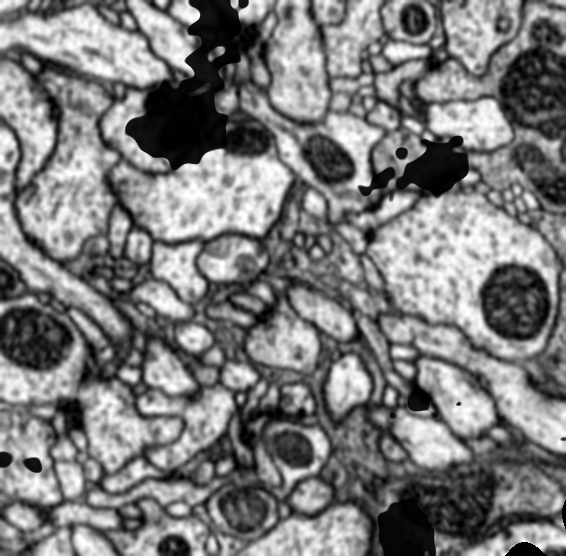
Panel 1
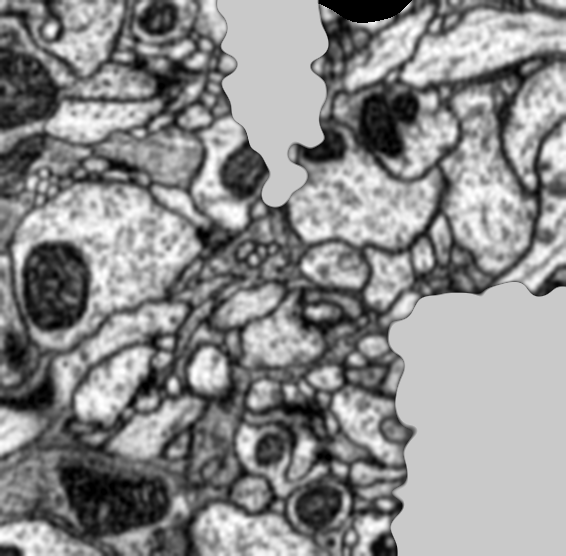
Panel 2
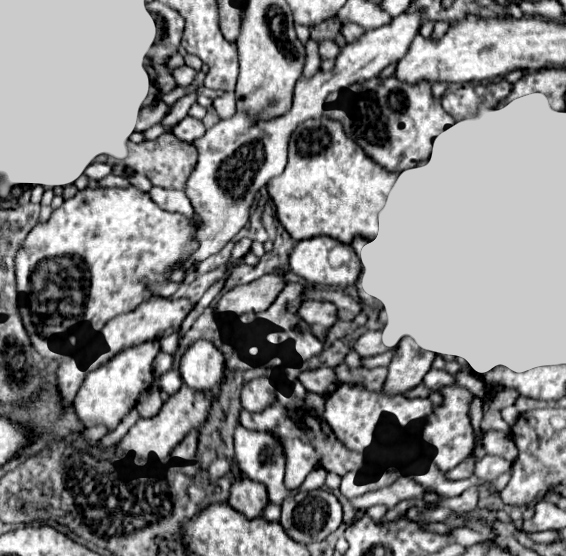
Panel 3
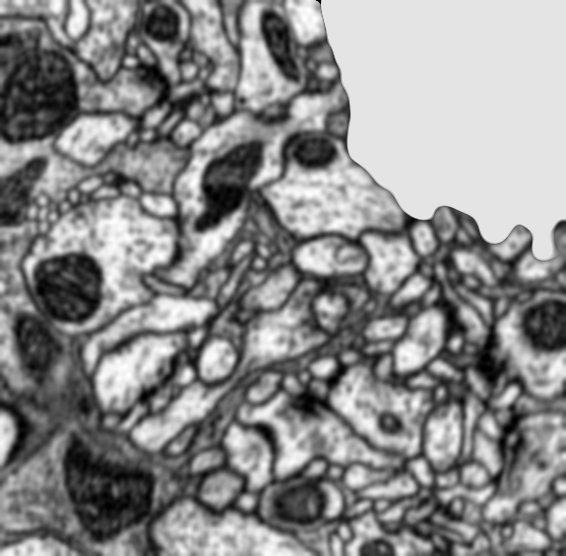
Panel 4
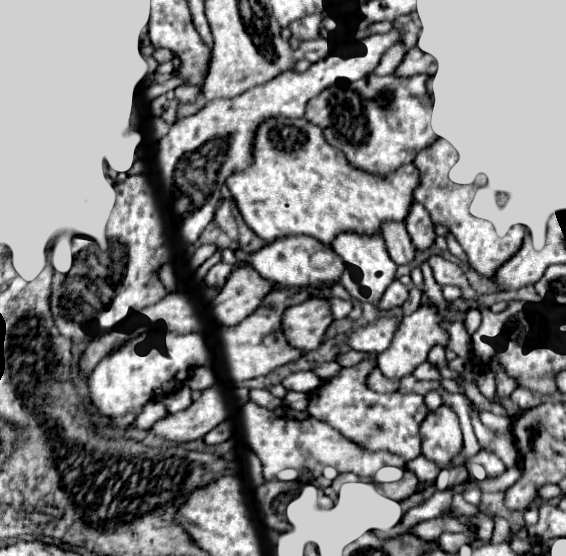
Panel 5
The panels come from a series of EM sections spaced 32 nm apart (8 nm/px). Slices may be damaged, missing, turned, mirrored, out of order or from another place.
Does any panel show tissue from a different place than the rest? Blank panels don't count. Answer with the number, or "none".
none

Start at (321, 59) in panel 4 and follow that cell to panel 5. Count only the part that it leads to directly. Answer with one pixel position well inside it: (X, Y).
(306, 30)

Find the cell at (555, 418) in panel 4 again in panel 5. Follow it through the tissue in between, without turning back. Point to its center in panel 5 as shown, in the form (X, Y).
(557, 435)

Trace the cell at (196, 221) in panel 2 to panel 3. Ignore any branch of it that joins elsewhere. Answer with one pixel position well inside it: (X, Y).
(175, 202)

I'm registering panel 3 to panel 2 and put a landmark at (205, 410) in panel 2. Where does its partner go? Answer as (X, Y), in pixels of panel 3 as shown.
(204, 410)

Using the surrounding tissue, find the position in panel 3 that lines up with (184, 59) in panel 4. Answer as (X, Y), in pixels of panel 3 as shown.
(177, 64)

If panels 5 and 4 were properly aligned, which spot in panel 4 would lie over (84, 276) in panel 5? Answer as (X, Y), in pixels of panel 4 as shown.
(61, 282)

